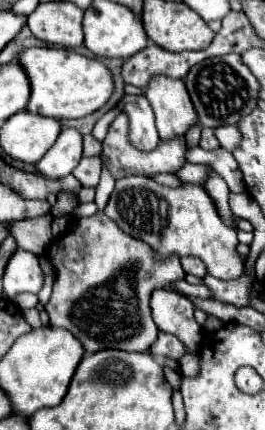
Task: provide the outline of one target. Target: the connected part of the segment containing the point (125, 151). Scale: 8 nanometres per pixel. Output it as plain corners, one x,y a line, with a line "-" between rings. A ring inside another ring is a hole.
119,113
115,121
109,127
107,137
103,139
103,153
109,157
107,165
113,173
113,177
125,177
125,175
151,175
151,173
173,173
179,167
185,165
185,137
173,137
173,141
159,141
157,149
145,153
137,149
129,141
129,119
125,113

